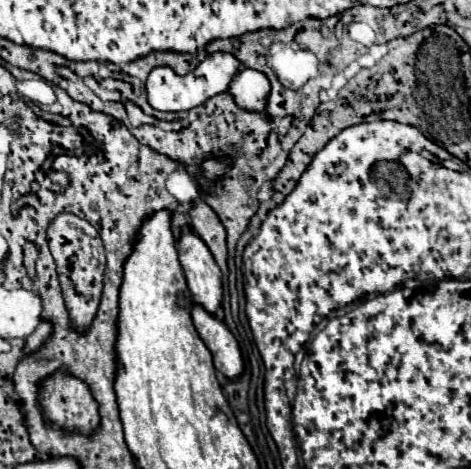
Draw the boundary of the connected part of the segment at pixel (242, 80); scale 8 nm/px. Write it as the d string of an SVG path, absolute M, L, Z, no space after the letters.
M243 68L237 78L229 84L229 94L235 104L247 112L263 112L267 106L271 84L267 76L259 70Z

